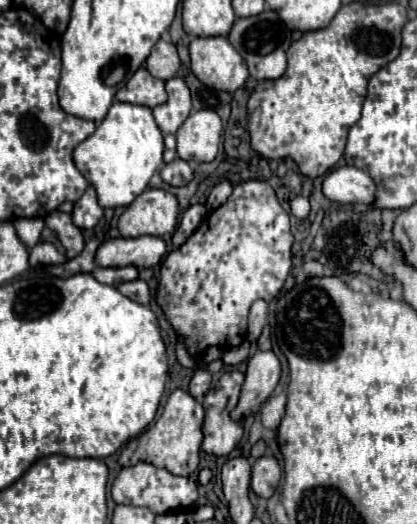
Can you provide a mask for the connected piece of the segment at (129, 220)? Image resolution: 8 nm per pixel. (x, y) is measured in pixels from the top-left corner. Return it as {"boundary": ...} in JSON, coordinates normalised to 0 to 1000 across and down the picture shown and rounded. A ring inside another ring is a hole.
{"boundary":[[[348,363],[300,397],[285,416],[285,443],[295,454],[329,454],[343,447],[396,450],[429,427],[424,374],[400,363]]]}

